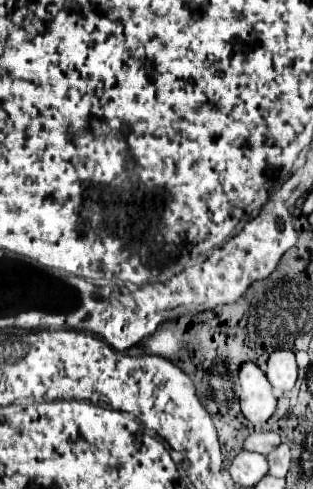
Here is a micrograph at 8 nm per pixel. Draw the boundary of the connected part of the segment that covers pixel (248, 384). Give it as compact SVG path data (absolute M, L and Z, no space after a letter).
M247 361L239 367L239 403L243 415L251 423L267 423L275 411L277 399L273 397L271 383L257 363Z

